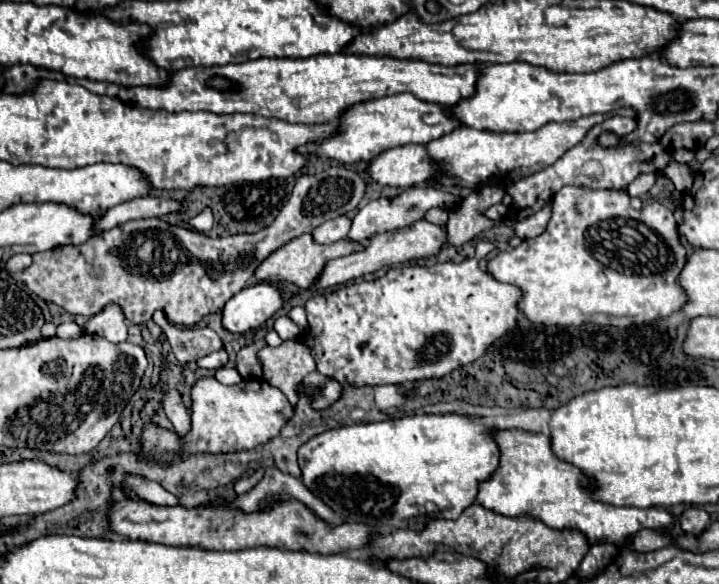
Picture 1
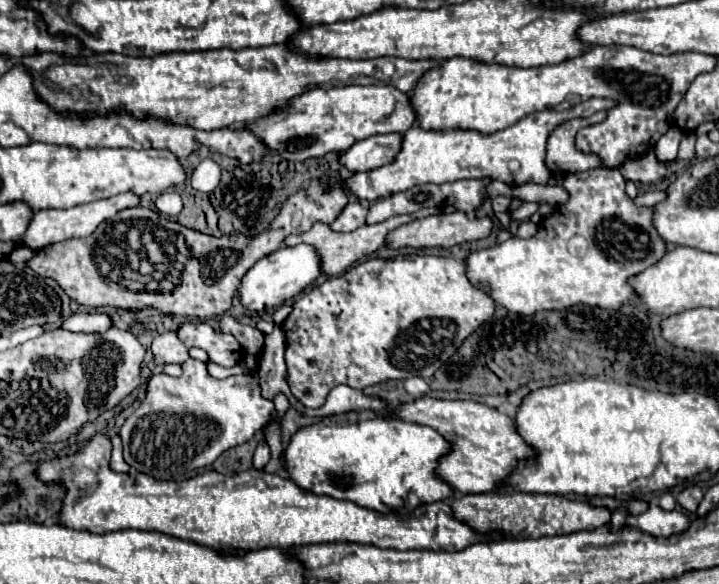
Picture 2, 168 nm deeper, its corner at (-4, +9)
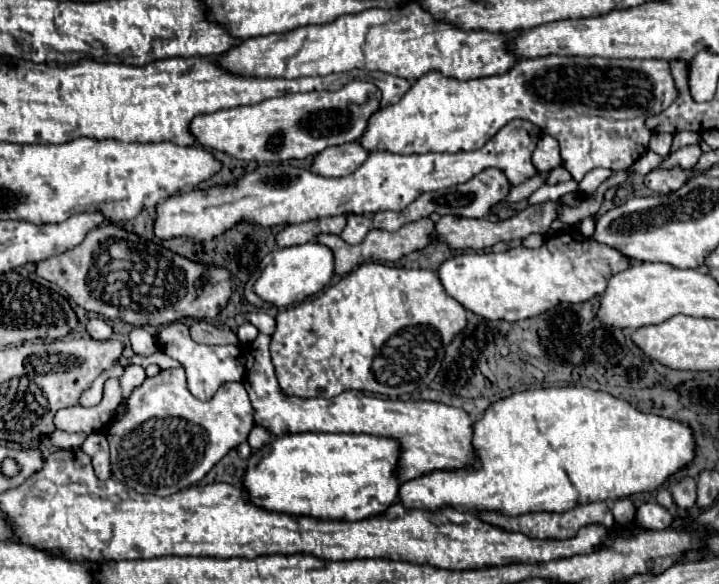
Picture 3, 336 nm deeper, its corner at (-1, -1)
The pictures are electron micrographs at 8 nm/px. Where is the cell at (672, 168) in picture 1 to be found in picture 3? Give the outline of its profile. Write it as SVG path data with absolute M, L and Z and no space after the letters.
M655 133L651 143L649 143L649 149L655 151L657 155L661 155L661 157L667 157L669 151L671 151L671 143L673 143L671 133Z

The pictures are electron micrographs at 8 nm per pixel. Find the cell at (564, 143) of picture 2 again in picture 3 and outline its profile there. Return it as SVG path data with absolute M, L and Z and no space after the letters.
M543 135L537 143L537 149L533 153L533 165L537 171L551 171L563 165L561 153L559 153L559 143L551 135Z

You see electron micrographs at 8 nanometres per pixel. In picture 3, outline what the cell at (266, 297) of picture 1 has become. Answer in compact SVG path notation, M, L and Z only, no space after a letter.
M305 243L285 249L275 249L271 263L263 269L259 279L253 285L253 291L267 303L273 303L275 307L289 307L293 303L301 303L307 297L319 293L329 279L333 277L333 253L329 247L321 243Z

